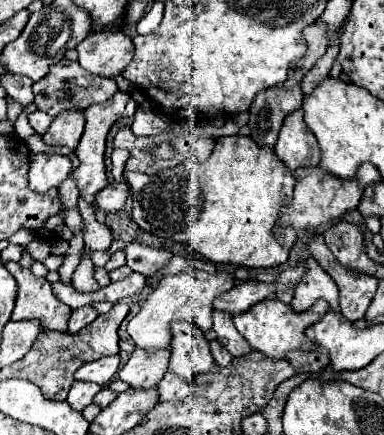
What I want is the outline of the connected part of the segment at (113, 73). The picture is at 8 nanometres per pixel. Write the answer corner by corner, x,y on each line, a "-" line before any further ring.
99,31
77,45
79,65
99,77
117,77
133,59
133,41
127,33

